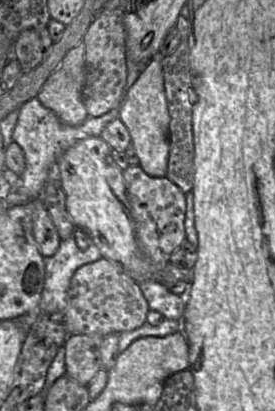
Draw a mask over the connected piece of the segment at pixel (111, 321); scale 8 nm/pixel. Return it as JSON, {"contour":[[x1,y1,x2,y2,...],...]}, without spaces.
{"contour":[[102,257,95,262,81,266,74,273,68,289,64,323,69,335,100,334,105,337,112,333,132,331,141,327,147,322,149,309,139,284,120,265]]}

